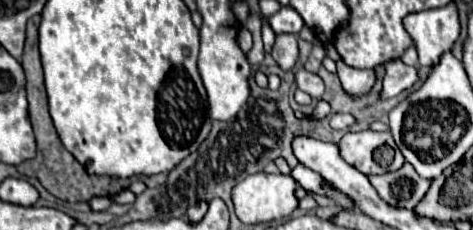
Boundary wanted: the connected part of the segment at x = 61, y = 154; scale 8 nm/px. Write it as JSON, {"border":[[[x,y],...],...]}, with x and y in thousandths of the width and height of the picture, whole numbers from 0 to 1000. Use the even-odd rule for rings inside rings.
{"border":[[[70,70],[57,96],[57,183],[53,183],[53,226],[44,252],[53,330],[57,330],[57,435],[61,435],[61,513],[74,557],[74,600],[78,600],[78,678],[61,704],[49,704],[36,722],[36,739],[53,765],[70,765],[70,739],[82,774],[82,791],[121,861],[146,870],[146,878],[188,878],[201,852],[243,852],[247,835],[264,826],[277,800],[277,774],[239,774],[239,765],[201,765],[201,757],[180,757],[175,730],[154,696],[154,678],[137,652],[129,626],[121,565],[112,548],[112,522],[104,504],[99,470],[99,400],[91,365],[91,304],[87,304],[87,261],[82,261],[82,174],[78,174],[78,130],[82,130],[87,70]]]}

